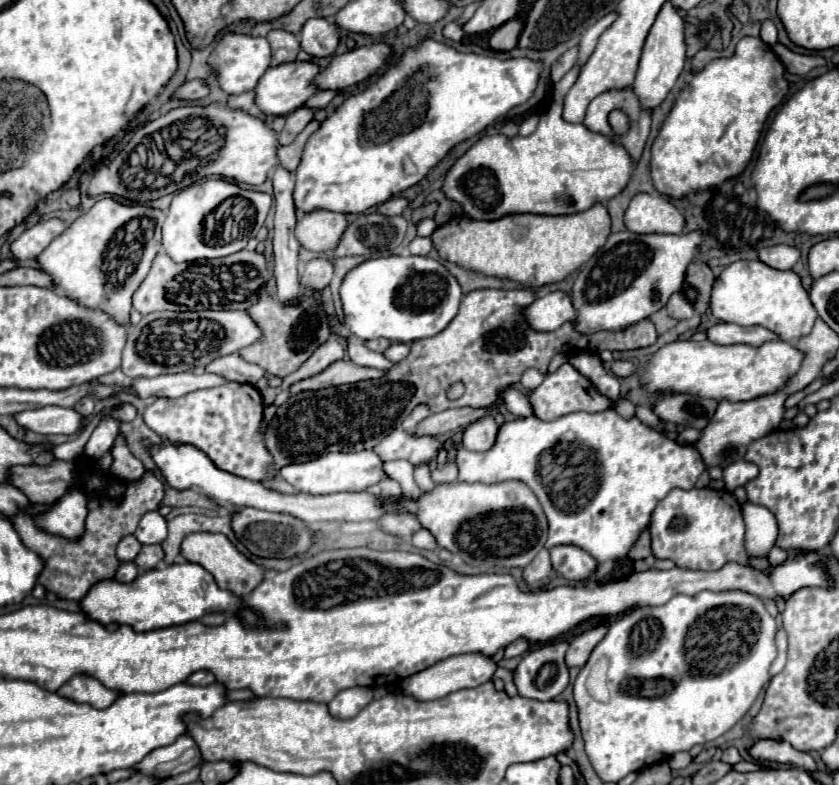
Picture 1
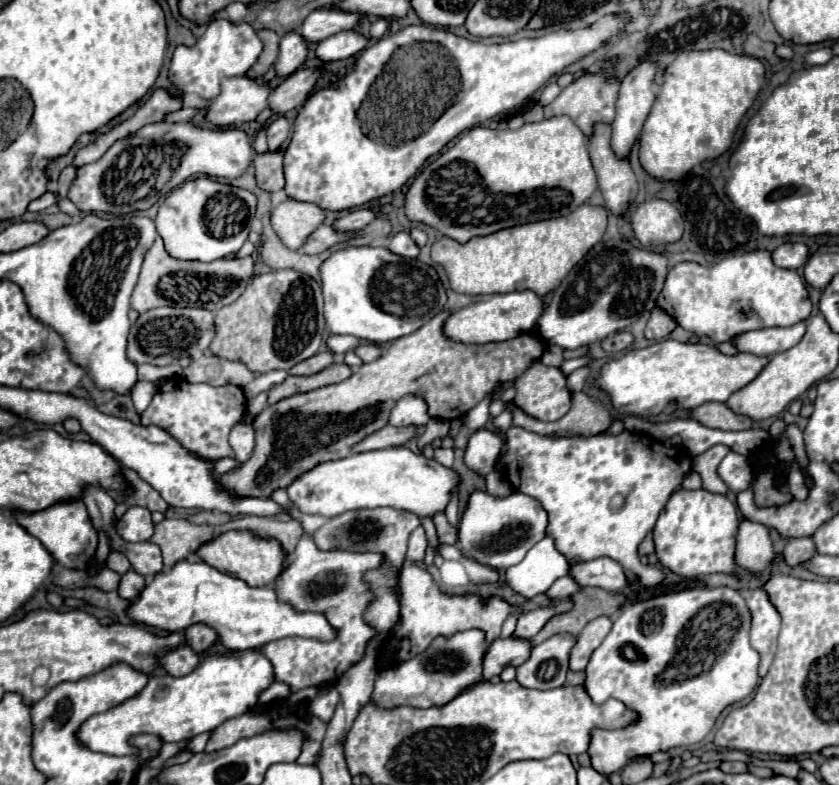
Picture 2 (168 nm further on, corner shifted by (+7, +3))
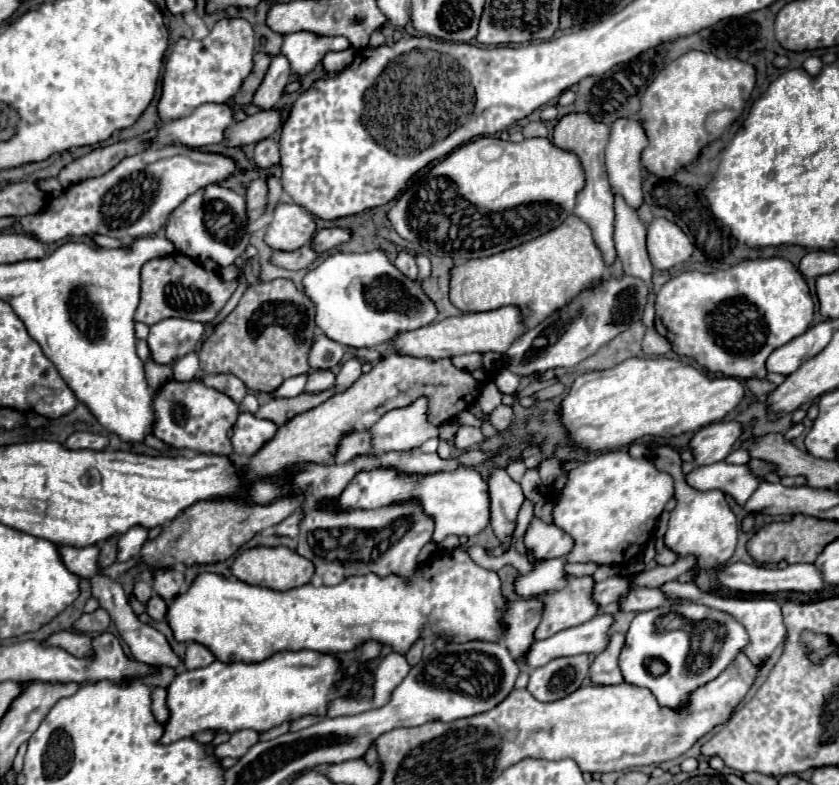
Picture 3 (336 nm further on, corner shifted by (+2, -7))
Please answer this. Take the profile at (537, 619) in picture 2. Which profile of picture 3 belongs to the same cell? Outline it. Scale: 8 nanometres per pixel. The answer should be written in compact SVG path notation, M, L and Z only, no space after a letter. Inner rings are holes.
M573 578L569 584L555 594L541 594L545 602L545 612L541 624L535 630L535 640L545 640L561 630L579 626L597 614L597 606L591 600L593 578Z

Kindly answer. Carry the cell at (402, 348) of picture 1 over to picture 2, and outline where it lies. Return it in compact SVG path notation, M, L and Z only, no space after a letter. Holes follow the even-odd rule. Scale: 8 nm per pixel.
M364 342L364 344L360 344L354 352L356 352L356 356L362 358L362 362L372 362L372 360L376 360L376 356L380 356L382 348L378 348L378 346L372 344L372 342Z

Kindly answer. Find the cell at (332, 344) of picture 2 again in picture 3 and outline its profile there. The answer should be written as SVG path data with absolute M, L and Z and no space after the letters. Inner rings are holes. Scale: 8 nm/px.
M317 334L317 340L311 348L309 354L309 364L315 370L325 370L325 368L335 368L345 356L345 346L339 342L329 340L325 334Z

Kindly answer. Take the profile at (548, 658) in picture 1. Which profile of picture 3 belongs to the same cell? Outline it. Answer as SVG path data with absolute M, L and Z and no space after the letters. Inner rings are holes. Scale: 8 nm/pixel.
M587 654L555 658L531 672L527 690L541 702L559 700L581 686L581 682L587 678L587 666Z

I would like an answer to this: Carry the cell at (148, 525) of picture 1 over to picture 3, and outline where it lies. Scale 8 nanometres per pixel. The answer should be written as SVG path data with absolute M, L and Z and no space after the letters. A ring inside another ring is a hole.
M133 526L133 530L127 530L123 536L121 536L121 556L117 552L117 560L123 562L123 560L129 560L129 558L135 558L139 552L141 552L141 546L147 542L147 534L149 530L141 530L141 526Z

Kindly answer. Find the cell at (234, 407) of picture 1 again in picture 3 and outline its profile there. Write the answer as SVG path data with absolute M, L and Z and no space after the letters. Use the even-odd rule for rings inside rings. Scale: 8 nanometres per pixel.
M169 380L155 392L153 412L157 418L157 422L153 422L153 434L169 448L191 450L197 454L225 454L235 462L235 452L227 432L239 416L239 404L235 404L227 394L207 388L195 380Z

